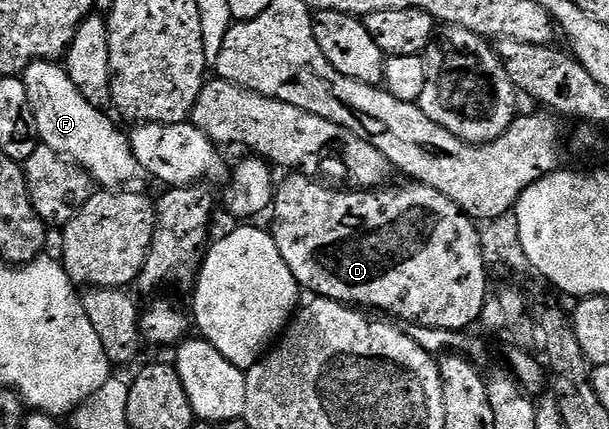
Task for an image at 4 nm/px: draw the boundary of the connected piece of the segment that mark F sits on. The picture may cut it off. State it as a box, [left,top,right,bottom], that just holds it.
[21,59,137,188]

